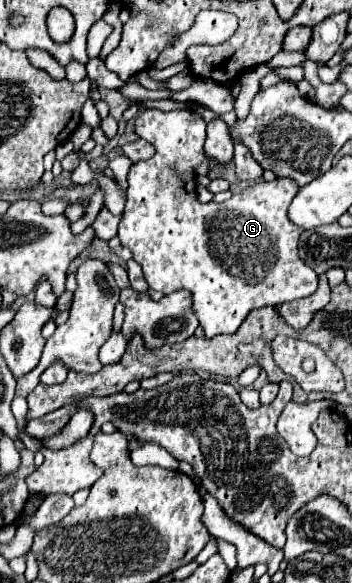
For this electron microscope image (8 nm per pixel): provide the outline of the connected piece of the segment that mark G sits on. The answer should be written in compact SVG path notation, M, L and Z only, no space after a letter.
M146 109L142 111L135 119L135 133L139 138L142 138L148 143L154 145L156 149L156 155L148 161L140 161L140 163L134 163L132 169L128 173L128 189L126 192L127 199L125 208L123 211L123 218L118 226L117 236L124 247L130 249L133 254L133 259L144 269L144 277L150 285L150 289L156 289L156 291L162 291L164 295L176 291L176 289L188 289L192 293L192 299L194 299L194 311L196 311L196 317L206 333L206 339L212 339L216 335L232 335L238 331L238 327L242 325L242 321L248 317L248 313L252 309L260 309L260 307L276 307L280 303L286 303L286 301L294 301L294 299L302 299L302 297L310 297L316 289L318 289L318 275L298 257L298 237L302 233L300 227L294 227L294 223L290 223L290 219L286 217L286 211L288 211L288 205L290 201L294 199L294 195L298 193L298 185L292 181L292 179L276 179L272 183L256 183L248 189L244 189L240 195L234 195L232 199L216 205L216 203L200 203L198 197L196 197L196 181L194 181L194 167L200 165L200 163L210 163L210 159L206 159L204 155L204 129L206 129L206 123L204 119L194 113L194 111L188 111L188 109L180 109L180 111L170 111L170 113L164 113L164 111L158 111L158 109Z

